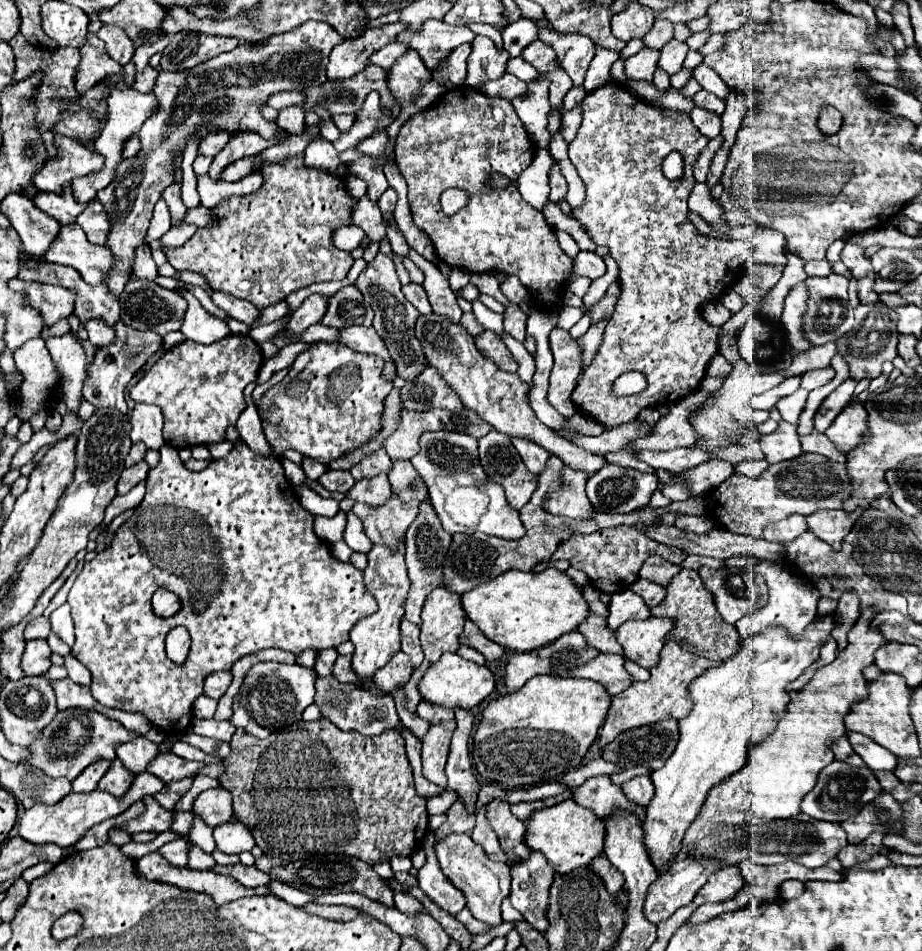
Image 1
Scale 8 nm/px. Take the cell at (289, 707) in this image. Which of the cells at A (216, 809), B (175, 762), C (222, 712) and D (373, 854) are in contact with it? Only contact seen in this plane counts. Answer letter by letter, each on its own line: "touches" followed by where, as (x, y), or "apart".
A: apart
B: apart
C: touches (232, 704)
D: touches (266, 736)

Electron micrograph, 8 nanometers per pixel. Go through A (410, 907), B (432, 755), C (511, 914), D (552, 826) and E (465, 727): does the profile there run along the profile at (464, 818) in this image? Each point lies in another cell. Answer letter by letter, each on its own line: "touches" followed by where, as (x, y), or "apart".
A: apart
B: apart
C: apart
D: apart
E: touches (465, 807)

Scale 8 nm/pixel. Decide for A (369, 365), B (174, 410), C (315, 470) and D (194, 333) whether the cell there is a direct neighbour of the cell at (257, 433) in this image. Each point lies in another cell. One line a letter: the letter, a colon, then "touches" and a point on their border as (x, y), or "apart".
A: touches (264, 432)
B: touches (244, 399)
C: apart
D: apart

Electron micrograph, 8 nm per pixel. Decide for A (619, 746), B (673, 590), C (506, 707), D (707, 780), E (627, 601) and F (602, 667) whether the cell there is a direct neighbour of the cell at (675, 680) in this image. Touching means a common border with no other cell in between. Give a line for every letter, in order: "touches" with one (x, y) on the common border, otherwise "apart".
A: touches (637, 727)
B: touches (695, 651)
C: touches (605, 717)
D: touches (689, 685)
E: apart
F: touches (624, 690)

